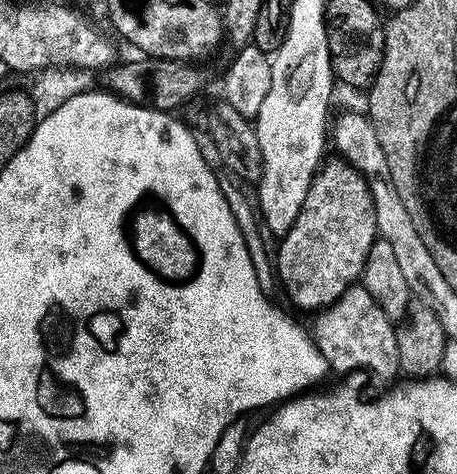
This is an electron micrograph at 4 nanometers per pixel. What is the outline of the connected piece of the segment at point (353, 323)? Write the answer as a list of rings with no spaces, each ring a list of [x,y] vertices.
[[[365,288],[348,289],[331,308],[324,310],[316,321],[317,350],[324,355],[334,374],[357,373],[362,369],[381,381],[389,381],[401,373],[395,322],[379,308],[375,299],[371,299]]]

